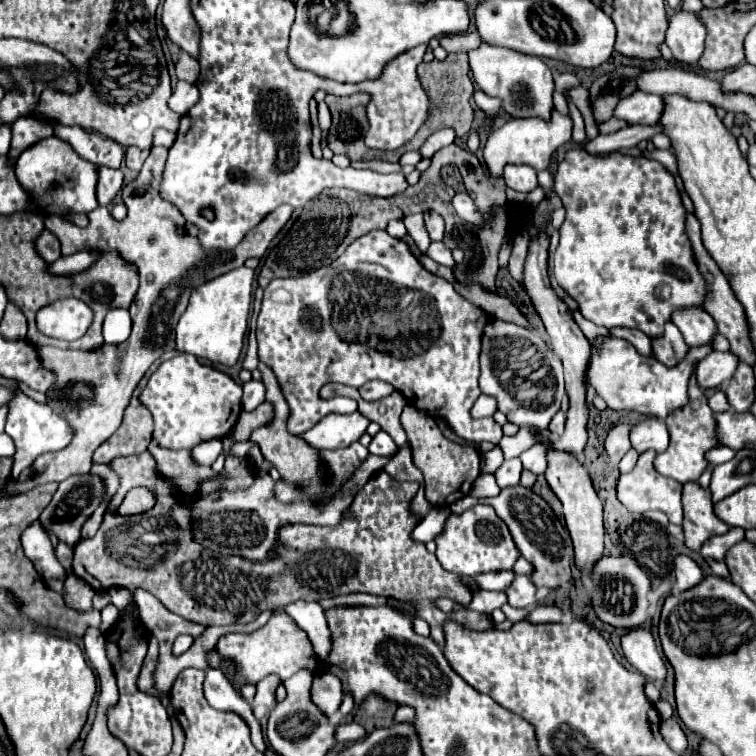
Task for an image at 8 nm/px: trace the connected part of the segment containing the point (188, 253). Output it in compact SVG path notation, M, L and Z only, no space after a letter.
M154 147L152 149L152 163L148 163L146 167L142 167L140 175L136 181L132 181L122 190L123 201L127 207L128 214L126 219L115 221L109 214L107 207L98 206L94 211L89 213L89 225L86 228L79 228L62 216L47 215L44 219L45 228L52 232L61 244L61 255L72 255L84 249L98 249L98 251L110 251L110 249L118 249L122 253L124 259L132 261L134 265L138 265L140 271L140 289L136 293L134 303L130 305L130 315L132 315L132 333L128 337L128 341L120 343L120 345L102 345L94 351L62 351L56 347L38 347L36 351L40 353L40 365L44 365L44 369L52 371L52 375L56 377L52 389L48 389L46 397L48 397L48 405L52 407L52 411L60 417L64 417L72 429L74 429L74 437L70 441L68 447L54 451L54 453L44 453L40 455L34 465L34 477L30 473L28 481L8 481L6 489L10 495L20 495L28 489L32 489L32 485L44 485L44 483L60 483L68 477L74 477L76 473L88 473L90 471L90 459L94 449L98 447L98 443L102 443L104 439L108 439L122 421L122 413L130 401L132 391L136 389L138 381L144 377L144 373L150 369L150 365L164 353L164 351L172 351L176 347L174 343L174 327L178 323L178 317L182 315L182 311L188 305L188 297L190 291L196 283L204 283L208 279L214 279L218 275L224 275L236 267L242 267L244 261L248 257L262 257L268 249L270 239L276 235L276 231L270 235L268 229L264 229L264 221L260 225L256 225L256 229L252 233L248 233L244 237L244 241L232 251L232 253L202 253L198 239L196 237L186 237L184 231L184 217L180 215L180 211L160 199L158 195L158 181L160 181L160 173L164 169L164 161L166 161L168 149L166 147Z

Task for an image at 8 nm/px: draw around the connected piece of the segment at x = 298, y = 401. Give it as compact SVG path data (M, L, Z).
M370 231L348 245L330 267L320 267L300 277L272 279L268 283L256 325L258 359L266 363L278 379L290 407L286 427L292 435L308 431L328 413L348 413L348 409L336 409L336 399L320 397L322 385L334 381L358 389L366 381L382 379L392 383L406 403L426 411L438 421L442 419L460 439L470 443L492 441L498 445L502 427L492 417L470 417L472 403L480 397L478 355L488 321L492 321L490 315L458 295L452 283L426 271L402 239L390 237L386 231Z

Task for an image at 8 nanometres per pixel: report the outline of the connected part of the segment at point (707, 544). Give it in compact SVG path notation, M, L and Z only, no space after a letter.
M730 527L728 533L724 535L716 535L716 537L710 537L708 541L704 541L702 549L700 549L700 555L702 557L714 557L714 559L724 559L726 551L736 545L738 541L744 539L744 531L740 531L740 527Z

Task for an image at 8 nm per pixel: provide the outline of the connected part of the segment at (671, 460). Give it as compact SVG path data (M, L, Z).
M692 381L692 387L688 389L688 405L684 405L684 409L676 409L676 413L670 413L664 419L664 423L666 423L668 433L670 433L670 445L664 453L660 453L656 457L656 461L654 461L656 471L666 475L666 477L672 477L680 483L698 481L698 477L702 475L702 471L708 465L704 459L704 453L718 445L716 433L714 433L714 413L708 407L706 391L700 389Z

